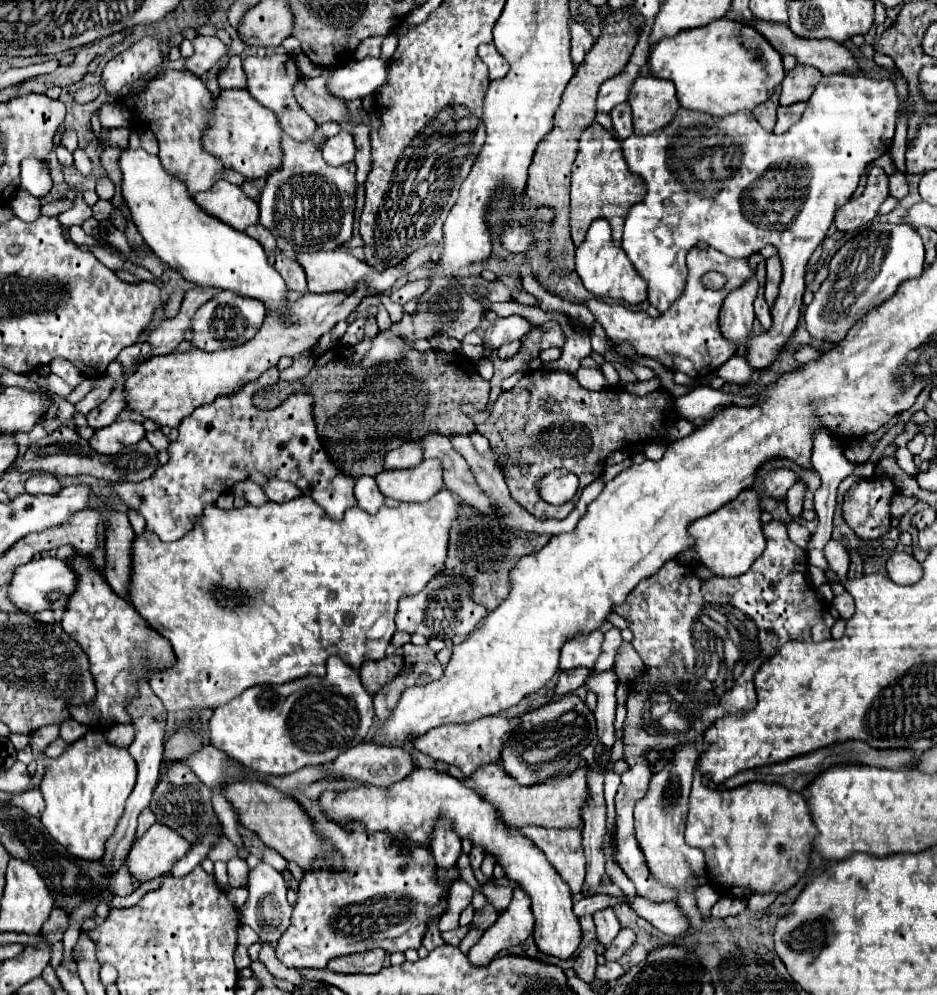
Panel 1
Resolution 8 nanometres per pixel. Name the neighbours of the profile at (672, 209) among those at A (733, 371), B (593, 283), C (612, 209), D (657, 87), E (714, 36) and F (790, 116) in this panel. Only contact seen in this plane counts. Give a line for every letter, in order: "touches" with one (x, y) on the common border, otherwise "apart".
A: touches (749, 364)
B: touches (636, 270)
C: touches (638, 201)
D: touches (657, 129)
E: touches (714, 115)
F: touches (793, 124)

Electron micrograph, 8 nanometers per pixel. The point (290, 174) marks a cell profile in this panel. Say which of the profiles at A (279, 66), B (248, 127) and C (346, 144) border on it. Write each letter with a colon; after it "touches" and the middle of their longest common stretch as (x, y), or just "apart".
A: touches (297, 139)
B: touches (280, 154)
C: touches (330, 163)

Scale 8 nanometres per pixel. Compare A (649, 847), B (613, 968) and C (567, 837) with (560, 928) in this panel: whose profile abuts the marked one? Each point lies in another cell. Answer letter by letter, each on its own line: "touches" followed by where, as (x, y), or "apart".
A: apart
B: apart
C: touches (547, 859)

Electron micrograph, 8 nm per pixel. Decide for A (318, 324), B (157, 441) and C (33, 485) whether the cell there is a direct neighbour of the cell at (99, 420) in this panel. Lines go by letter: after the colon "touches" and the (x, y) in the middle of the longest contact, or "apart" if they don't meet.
A: touches (124, 394)
B: apart
C: apart

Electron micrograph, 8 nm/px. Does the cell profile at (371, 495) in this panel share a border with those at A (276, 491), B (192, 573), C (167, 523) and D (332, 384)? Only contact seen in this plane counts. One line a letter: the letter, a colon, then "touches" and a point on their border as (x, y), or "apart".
A: apart
B: touches (366, 511)
C: touches (353, 491)
D: touches (365, 475)

